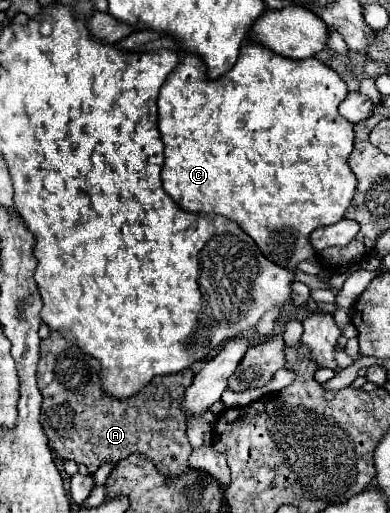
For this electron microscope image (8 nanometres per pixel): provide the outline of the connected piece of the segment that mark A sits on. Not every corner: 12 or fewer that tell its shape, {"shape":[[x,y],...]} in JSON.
{"shape":[[42,340],[50,450],[90,474],[130,454],[166,478],[192,448],[180,402],[194,374],[136,396],[102,392],[92,356]]}

